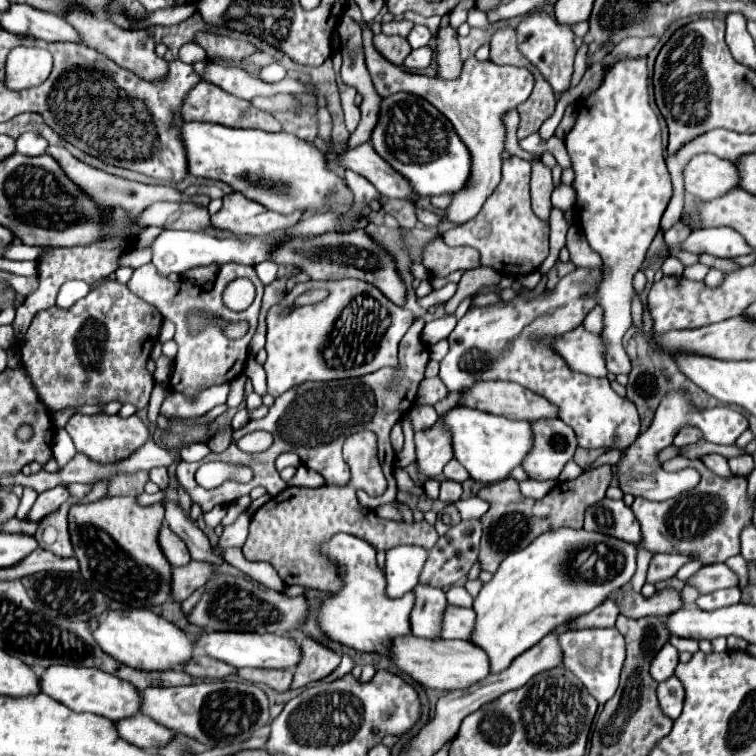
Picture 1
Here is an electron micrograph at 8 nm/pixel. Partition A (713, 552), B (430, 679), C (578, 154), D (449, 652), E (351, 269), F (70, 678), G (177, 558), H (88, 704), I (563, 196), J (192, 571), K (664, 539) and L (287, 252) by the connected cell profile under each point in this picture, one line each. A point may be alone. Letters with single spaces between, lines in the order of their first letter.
A K
B D
C
E L
F H
G
I
J

